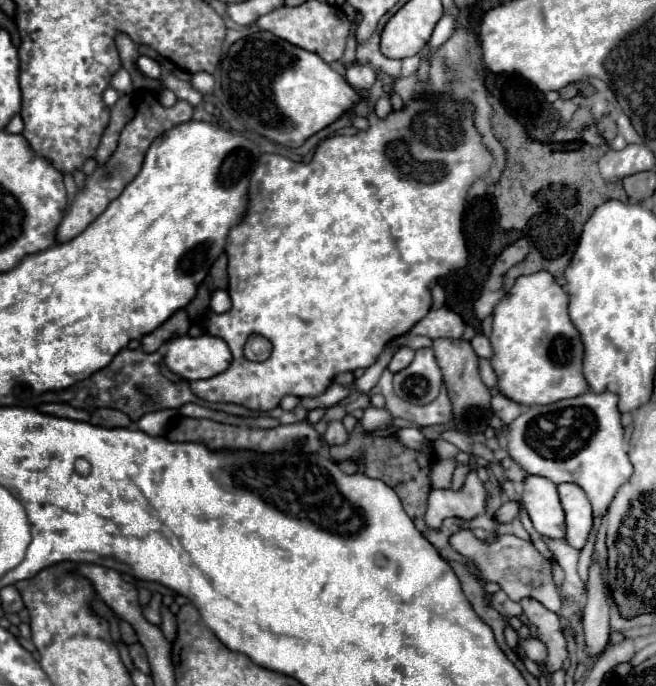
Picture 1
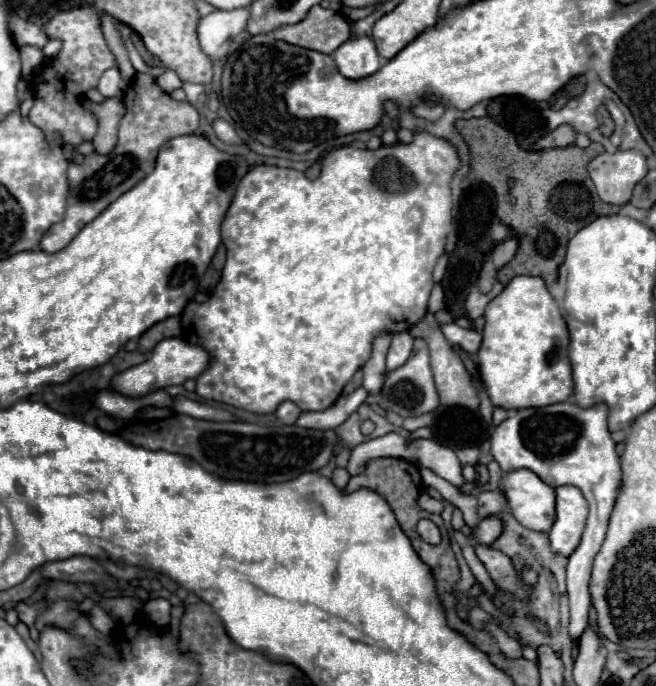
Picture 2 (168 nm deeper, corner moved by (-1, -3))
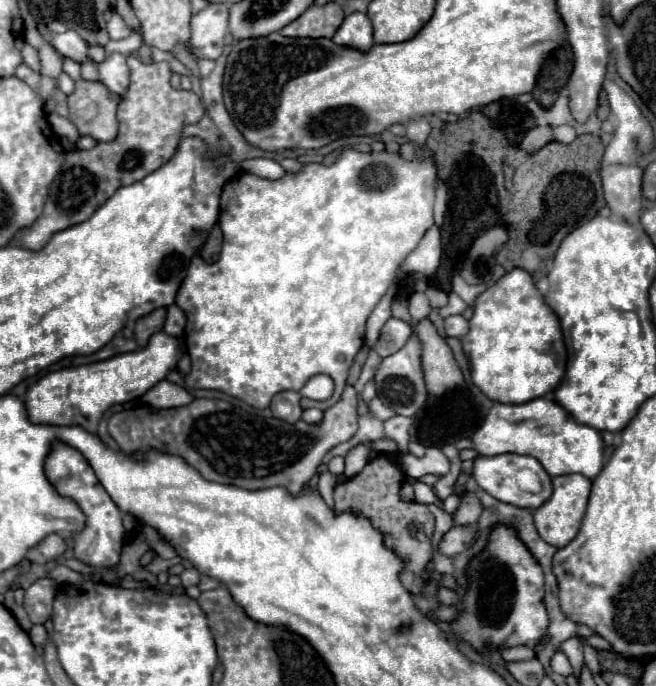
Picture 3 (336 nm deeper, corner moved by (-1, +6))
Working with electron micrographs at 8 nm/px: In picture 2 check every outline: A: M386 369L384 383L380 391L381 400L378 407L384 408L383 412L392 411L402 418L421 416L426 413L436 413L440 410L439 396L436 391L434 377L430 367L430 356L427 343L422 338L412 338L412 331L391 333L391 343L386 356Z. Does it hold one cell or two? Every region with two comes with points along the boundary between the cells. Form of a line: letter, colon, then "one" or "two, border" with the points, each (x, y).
A: two, border (414, 338), (411, 354), (407, 359), (400, 365), (387, 371)

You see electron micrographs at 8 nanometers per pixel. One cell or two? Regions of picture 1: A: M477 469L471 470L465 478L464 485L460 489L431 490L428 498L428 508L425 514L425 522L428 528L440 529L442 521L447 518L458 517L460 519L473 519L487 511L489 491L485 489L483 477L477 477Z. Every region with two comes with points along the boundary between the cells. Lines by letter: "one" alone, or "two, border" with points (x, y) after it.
A: one

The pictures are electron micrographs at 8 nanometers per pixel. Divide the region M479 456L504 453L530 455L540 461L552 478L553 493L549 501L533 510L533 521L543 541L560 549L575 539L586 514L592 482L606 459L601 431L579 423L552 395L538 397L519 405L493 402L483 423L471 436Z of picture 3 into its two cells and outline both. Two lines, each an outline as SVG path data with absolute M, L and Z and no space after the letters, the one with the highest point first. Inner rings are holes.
M552 395L538 397L519 405L493 402L485 414L483 423L473 433L471 439L473 449L479 456L516 453L535 457L551 478L578 473L588 480L593 480L606 462L605 442L601 431L576 421L567 409L553 399Z
M578 473L560 475L552 478L553 493L549 501L533 510L533 521L543 541L560 549L575 539L586 514L592 482Z

